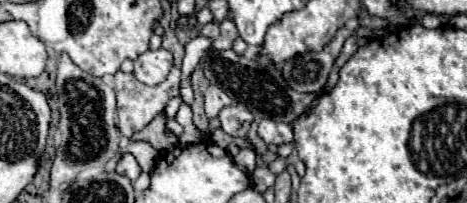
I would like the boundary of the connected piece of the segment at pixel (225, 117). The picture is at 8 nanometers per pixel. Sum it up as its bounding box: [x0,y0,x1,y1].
[219,106,253,138]

